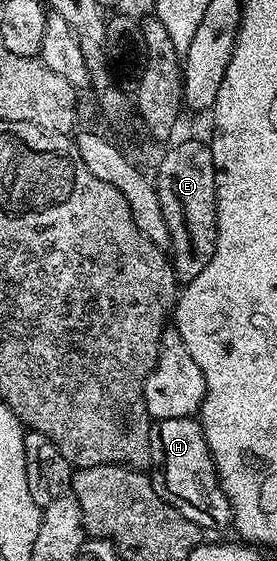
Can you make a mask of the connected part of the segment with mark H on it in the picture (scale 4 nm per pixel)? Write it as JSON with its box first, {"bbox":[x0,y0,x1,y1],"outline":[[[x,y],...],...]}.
{"bbox":[150,417,234,531],"outline":[[[194,417],[154,421],[150,427],[150,459],[162,472],[162,477],[153,478],[156,491],[169,505],[176,507],[184,519],[192,519],[203,531],[231,528],[234,509],[218,480],[202,426]]]}

